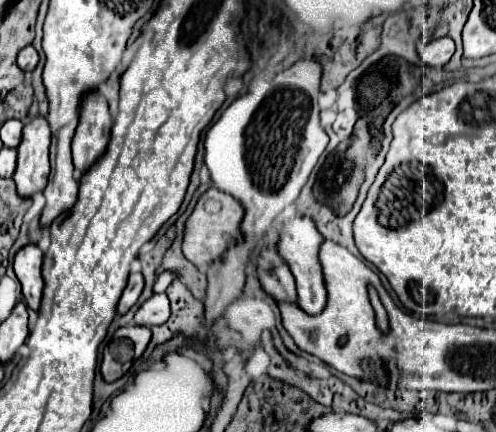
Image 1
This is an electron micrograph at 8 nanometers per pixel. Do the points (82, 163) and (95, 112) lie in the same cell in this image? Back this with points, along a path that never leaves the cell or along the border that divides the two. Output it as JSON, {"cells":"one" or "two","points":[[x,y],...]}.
{"cells":"one","points":[[78,147]]}

